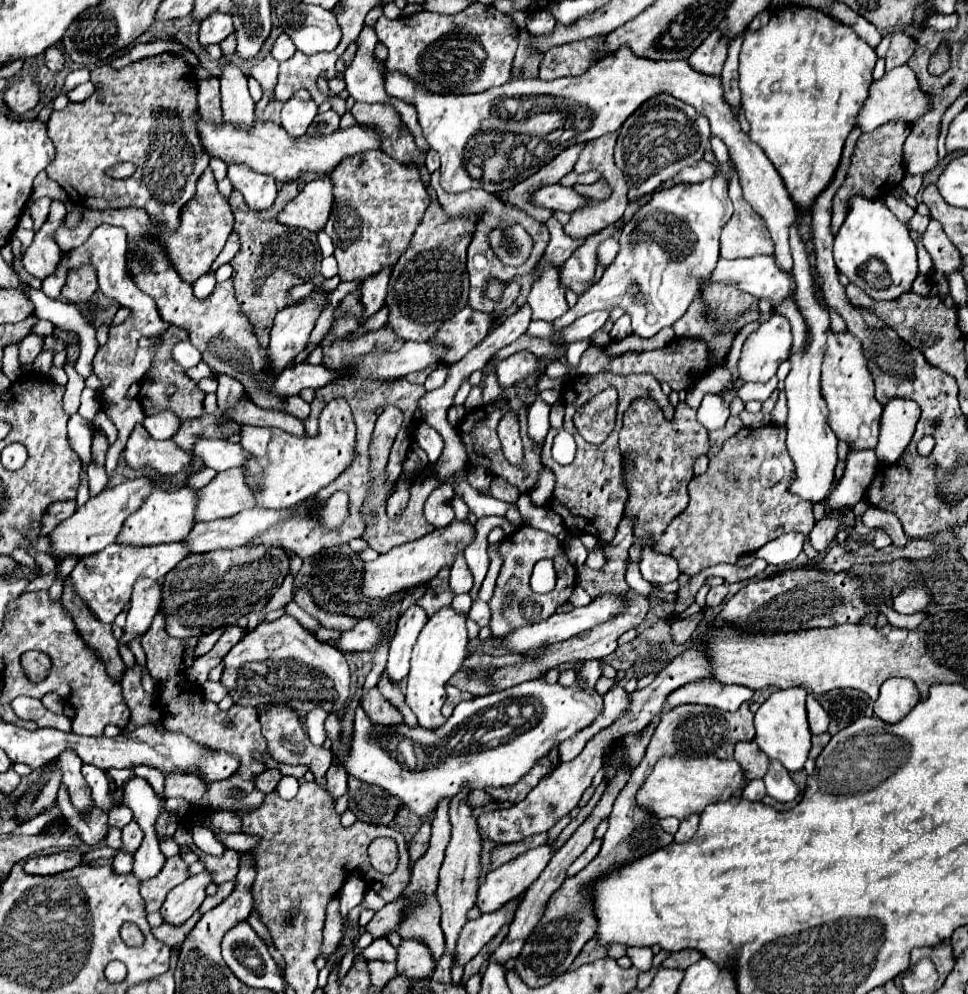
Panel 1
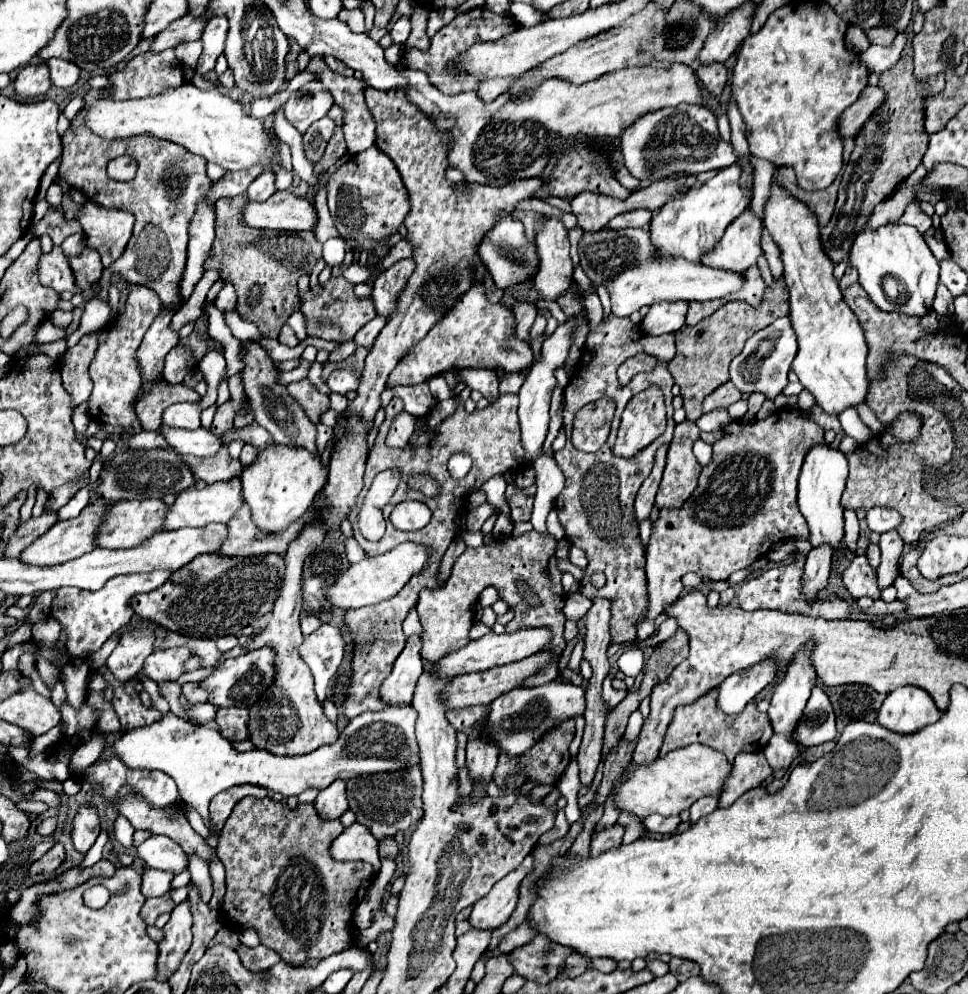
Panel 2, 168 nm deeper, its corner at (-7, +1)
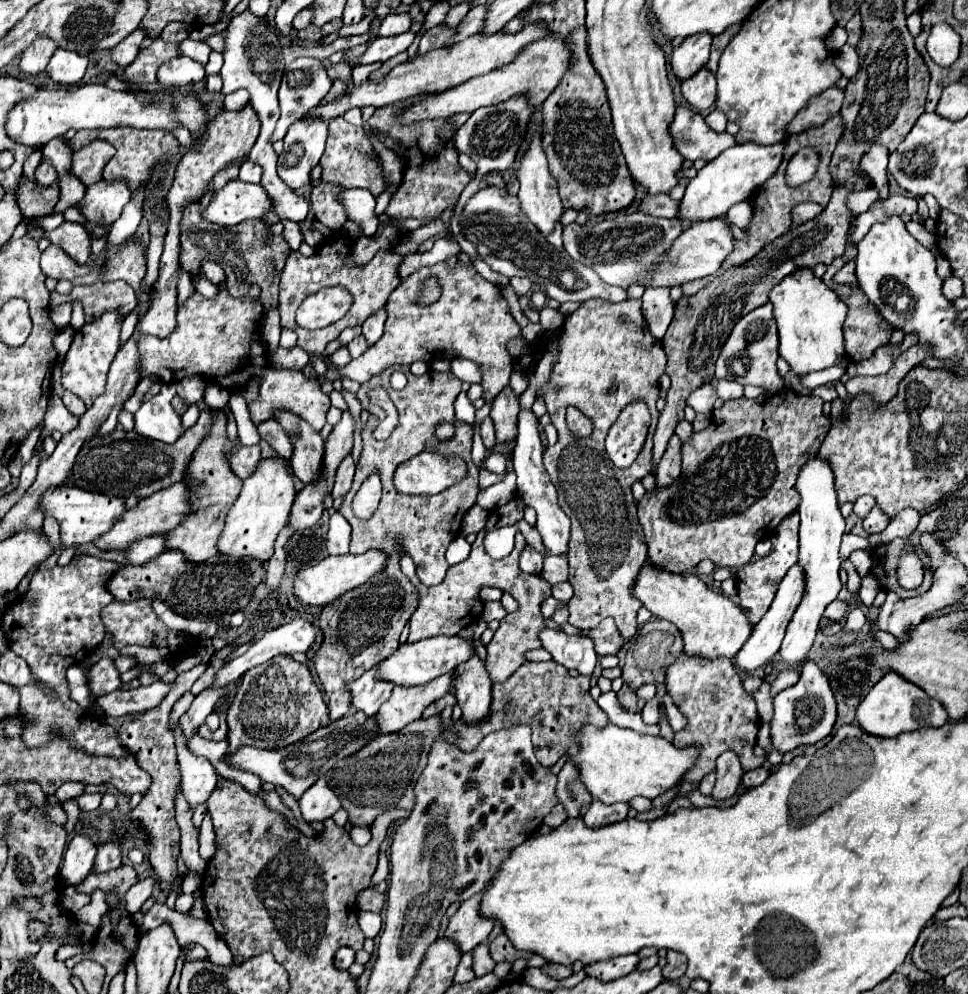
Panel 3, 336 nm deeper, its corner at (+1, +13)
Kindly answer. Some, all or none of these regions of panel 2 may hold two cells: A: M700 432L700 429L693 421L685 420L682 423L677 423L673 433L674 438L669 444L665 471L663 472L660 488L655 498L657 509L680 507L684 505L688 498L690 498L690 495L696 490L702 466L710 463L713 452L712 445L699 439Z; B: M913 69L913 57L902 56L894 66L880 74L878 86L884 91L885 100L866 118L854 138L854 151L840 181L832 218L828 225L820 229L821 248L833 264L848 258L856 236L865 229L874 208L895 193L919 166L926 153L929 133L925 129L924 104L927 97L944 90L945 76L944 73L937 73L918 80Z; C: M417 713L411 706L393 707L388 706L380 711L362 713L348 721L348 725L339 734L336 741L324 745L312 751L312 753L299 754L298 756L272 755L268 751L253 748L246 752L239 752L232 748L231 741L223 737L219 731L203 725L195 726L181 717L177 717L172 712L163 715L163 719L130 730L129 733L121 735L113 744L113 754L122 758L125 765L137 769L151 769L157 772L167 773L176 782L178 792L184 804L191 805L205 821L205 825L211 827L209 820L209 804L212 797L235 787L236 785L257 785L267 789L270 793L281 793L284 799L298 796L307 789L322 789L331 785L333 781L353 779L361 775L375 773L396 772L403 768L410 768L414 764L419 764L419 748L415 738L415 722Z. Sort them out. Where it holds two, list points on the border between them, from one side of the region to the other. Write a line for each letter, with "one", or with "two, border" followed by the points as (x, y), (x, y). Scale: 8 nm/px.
A: two, border (698, 437), (692, 443), (692, 452), (695, 460), (701, 466)
B: one
C: one

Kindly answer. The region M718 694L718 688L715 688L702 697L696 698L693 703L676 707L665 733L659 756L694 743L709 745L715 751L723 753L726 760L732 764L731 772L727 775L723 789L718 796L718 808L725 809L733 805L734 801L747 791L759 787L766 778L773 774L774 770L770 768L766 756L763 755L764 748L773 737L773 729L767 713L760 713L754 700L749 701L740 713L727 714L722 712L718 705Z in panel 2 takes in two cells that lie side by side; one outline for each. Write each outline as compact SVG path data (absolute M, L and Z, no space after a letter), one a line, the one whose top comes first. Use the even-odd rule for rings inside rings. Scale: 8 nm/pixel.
M715 688L702 695L702 697L696 698L696 701L693 703L676 707L672 721L670 721L665 733L659 756L663 756L665 752L686 747L694 743L709 745L715 751L720 751L731 764L733 764L737 753L764 752L764 748L766 748L771 737L773 737L772 724L770 724L767 713L760 713L756 708L754 700L749 701L746 708L740 713L724 713L718 705L718 694L718 688Z
M763 752L737 753L731 772L727 775L723 789L718 796L718 808L725 809L733 805L738 797L755 787L759 787L766 778L773 774L773 771Z

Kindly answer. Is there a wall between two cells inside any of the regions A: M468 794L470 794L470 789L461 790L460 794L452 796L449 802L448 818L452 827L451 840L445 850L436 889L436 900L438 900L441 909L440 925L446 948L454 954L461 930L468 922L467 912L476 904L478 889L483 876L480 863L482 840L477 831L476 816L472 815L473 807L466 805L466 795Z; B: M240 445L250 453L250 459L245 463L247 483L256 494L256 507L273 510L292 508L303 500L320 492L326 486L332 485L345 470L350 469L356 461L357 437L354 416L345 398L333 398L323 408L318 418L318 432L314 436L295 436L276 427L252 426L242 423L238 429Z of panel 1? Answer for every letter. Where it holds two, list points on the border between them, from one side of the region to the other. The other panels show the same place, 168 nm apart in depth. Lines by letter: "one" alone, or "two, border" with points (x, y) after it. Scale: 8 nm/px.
A: one
B: one

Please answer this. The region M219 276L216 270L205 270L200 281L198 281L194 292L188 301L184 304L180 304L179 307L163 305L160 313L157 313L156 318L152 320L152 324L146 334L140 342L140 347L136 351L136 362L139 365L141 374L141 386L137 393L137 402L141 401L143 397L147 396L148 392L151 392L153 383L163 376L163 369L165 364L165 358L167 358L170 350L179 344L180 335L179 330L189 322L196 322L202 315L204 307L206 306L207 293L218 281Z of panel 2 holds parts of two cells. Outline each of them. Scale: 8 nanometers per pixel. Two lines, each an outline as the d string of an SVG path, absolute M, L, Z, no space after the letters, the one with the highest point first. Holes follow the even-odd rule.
M205 270L190 299L180 304L179 312L172 317L171 326L174 330L179 331L184 324L196 322L200 318L206 306L207 293L218 279L216 270Z
M163 305L160 313L140 342L136 351L136 362L141 374L141 386L137 393L137 402L151 392L153 383L163 376L165 358L170 350L179 344L180 335L171 326L172 317L179 312L179 307Z

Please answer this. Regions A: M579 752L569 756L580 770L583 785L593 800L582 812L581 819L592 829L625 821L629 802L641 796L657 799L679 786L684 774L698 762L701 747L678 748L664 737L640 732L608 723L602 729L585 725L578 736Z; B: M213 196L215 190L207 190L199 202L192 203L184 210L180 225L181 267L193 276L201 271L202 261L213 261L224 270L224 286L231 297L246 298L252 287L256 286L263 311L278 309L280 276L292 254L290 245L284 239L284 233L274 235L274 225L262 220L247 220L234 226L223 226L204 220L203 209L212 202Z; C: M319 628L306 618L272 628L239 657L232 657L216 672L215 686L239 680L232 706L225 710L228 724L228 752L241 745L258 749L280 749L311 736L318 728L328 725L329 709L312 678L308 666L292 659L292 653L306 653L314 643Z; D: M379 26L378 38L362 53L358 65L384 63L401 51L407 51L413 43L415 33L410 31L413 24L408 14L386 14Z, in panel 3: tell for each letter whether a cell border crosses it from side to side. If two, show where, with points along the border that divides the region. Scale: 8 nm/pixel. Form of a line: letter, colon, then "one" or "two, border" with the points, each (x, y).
A: two, border (593, 798), (606, 804), (618, 801), (628, 804)
B: one
C: two, border (289, 655), (287, 653), (276, 654), (264, 662), (251, 667), (240, 679)
D: two, border (409, 30), (394, 35), (378, 36)

